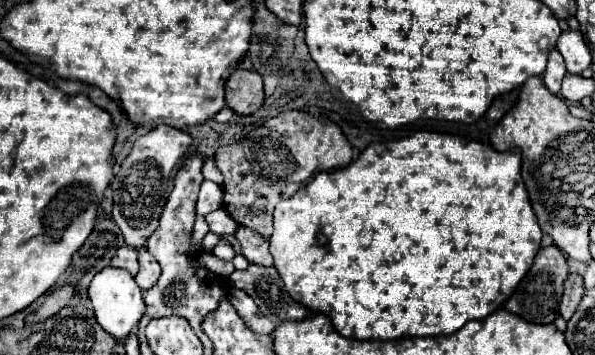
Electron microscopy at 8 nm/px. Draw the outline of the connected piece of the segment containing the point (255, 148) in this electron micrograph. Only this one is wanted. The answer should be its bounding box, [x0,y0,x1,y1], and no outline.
[215,109,353,239]

